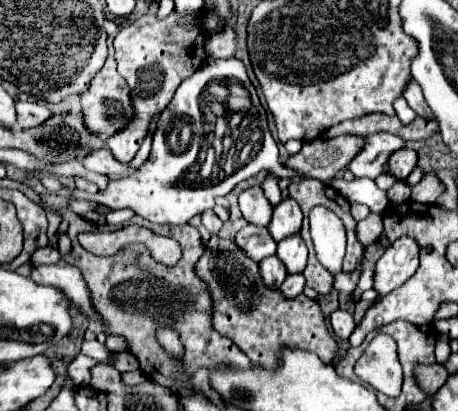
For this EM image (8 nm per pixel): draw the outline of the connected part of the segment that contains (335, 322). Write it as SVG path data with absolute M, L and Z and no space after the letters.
M340 309L330 313L330 325L332 325L332 331L336 333L336 337L340 337L340 339L348 339L356 327L352 315L348 311L340 311Z

